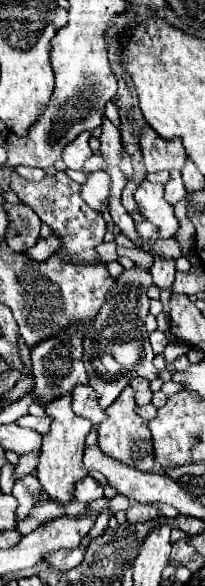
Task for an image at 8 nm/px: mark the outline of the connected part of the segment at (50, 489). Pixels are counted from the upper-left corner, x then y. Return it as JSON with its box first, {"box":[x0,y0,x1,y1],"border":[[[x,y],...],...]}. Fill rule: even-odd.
{"box":[35,393,91,505],"border":[[[71,393],[55,397],[51,401],[41,401],[37,397],[37,403],[43,407],[43,411],[53,419],[49,433],[43,435],[43,447],[39,453],[39,465],[35,469],[35,475],[39,483],[43,485],[45,493],[55,499],[61,505],[67,505],[73,499],[73,485],[87,475],[87,469],[83,467],[83,451],[85,451],[85,435],[91,431],[91,421],[85,417],[79,417],[73,411],[73,397]]]}

